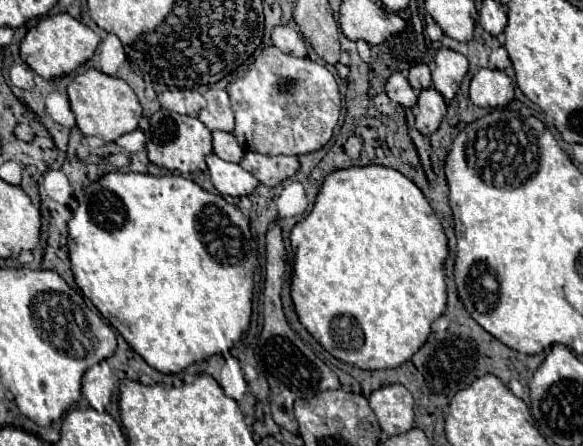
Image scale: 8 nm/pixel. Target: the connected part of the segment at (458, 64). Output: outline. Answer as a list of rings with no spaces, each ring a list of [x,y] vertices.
[[[442,48],[438,50],[434,62],[436,62],[436,68],[432,72],[432,82],[434,82],[432,86],[444,96],[446,102],[450,102],[456,96],[462,84],[462,78],[468,72],[468,60],[460,56],[460,52]]]

